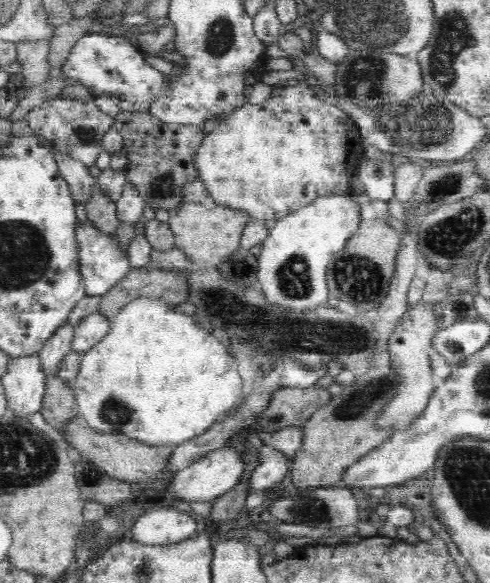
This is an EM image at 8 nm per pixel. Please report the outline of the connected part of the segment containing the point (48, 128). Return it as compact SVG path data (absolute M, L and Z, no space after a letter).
M50 98L31 108L26 117L30 122L30 128L42 141L53 145L60 152L66 152L66 155L87 166L95 165L98 155L103 150L103 137L114 127L114 118L108 117L95 104L80 103L80 100Z

